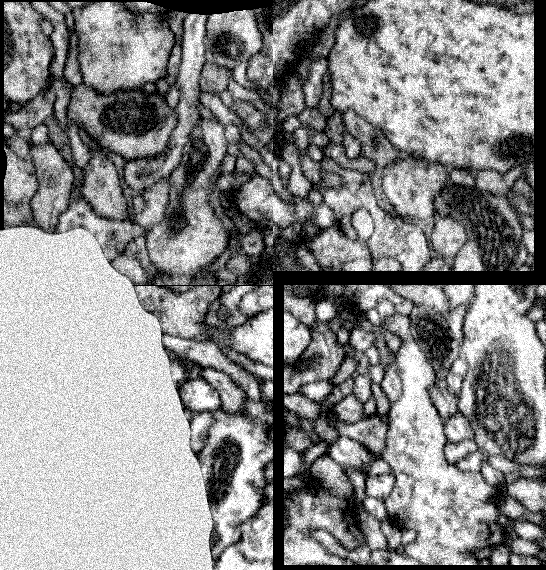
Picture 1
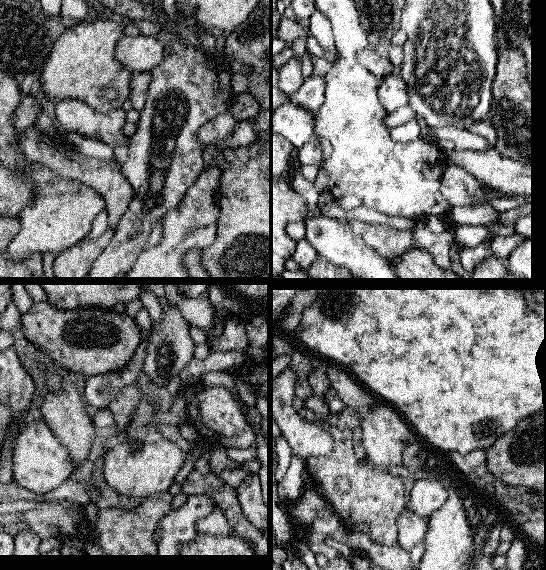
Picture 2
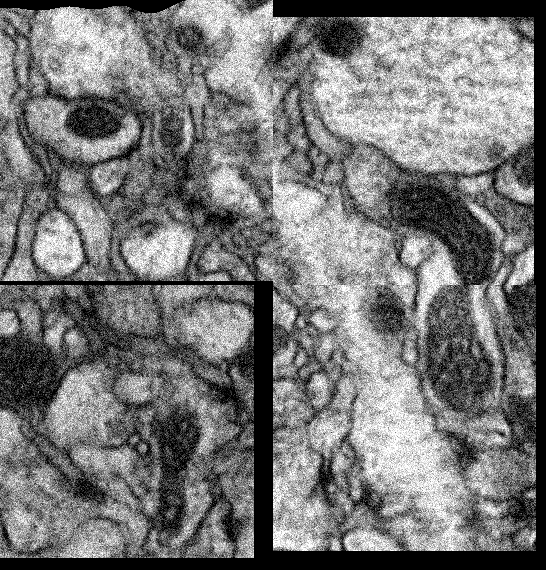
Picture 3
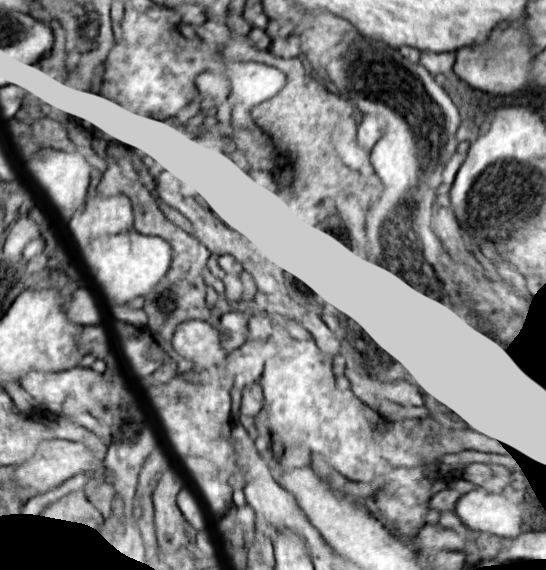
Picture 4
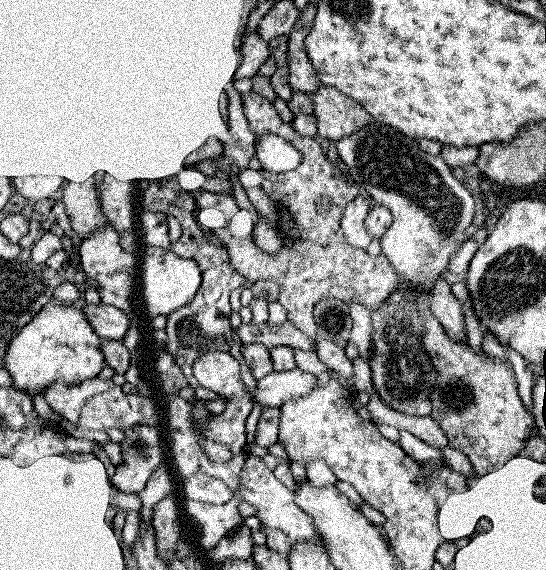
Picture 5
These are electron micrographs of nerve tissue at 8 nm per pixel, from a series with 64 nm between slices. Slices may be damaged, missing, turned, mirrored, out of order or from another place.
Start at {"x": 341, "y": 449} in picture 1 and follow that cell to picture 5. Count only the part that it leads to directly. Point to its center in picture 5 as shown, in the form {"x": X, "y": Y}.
{"x": 281, "y": 386}

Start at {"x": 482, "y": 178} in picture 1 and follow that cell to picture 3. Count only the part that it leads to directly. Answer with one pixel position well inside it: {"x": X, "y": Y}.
{"x": 474, "y": 185}

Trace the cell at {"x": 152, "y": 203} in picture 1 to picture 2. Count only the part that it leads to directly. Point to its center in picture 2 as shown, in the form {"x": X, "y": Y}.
{"x": 127, "y": 401}

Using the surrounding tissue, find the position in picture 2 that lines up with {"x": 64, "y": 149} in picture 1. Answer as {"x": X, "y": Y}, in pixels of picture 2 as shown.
{"x": 25, "y": 364}

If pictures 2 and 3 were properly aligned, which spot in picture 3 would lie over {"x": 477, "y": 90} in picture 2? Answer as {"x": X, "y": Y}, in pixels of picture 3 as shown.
{"x": 490, "y": 387}

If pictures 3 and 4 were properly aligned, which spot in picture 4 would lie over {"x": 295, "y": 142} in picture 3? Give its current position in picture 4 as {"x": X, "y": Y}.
{"x": 252, "y": 22}

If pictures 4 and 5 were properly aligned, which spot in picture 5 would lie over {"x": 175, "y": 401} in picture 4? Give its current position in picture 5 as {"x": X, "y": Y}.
{"x": 189, "y": 426}

